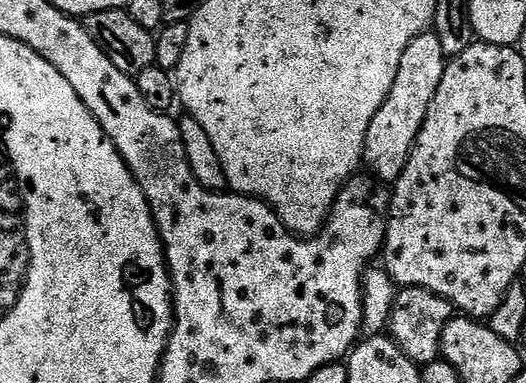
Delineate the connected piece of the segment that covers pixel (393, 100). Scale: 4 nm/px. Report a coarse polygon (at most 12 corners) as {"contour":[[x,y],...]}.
{"contour":[[432,30],[414,36],[368,134],[362,162],[393,182],[448,57]]}

